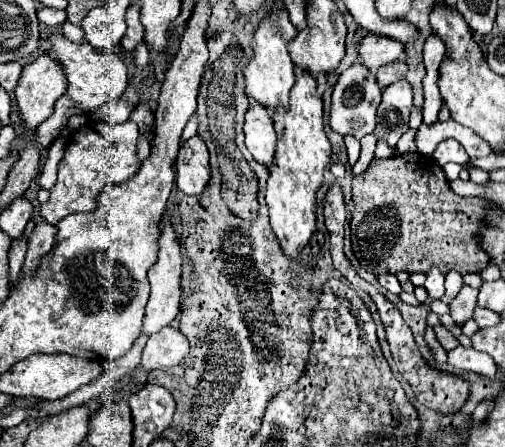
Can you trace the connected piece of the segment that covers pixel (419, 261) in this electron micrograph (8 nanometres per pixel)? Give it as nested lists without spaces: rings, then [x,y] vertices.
[[[409,153],[409,155],[395,155],[395,157],[389,157],[389,159],[375,159],[369,169],[363,173],[363,175],[357,175],[353,177],[353,203],[355,203],[355,209],[351,213],[351,243],[353,243],[353,253],[357,257],[357,261],[361,263],[361,267],[373,275],[381,275],[381,273],[397,273],[397,271],[405,271],[405,273],[427,273],[429,267],[439,267],[441,273],[449,273],[449,271],[459,271],[461,275],[465,273],[477,273],[481,271],[483,267],[489,265],[489,255],[481,249],[481,245],[477,243],[475,239],[475,233],[481,231],[483,227],[483,221],[481,217],[485,215],[485,201],[479,199],[479,197],[459,197],[455,195],[451,189],[449,189],[449,183],[447,183],[447,177],[443,173],[443,169],[429,157],[423,157],[419,153]]]

